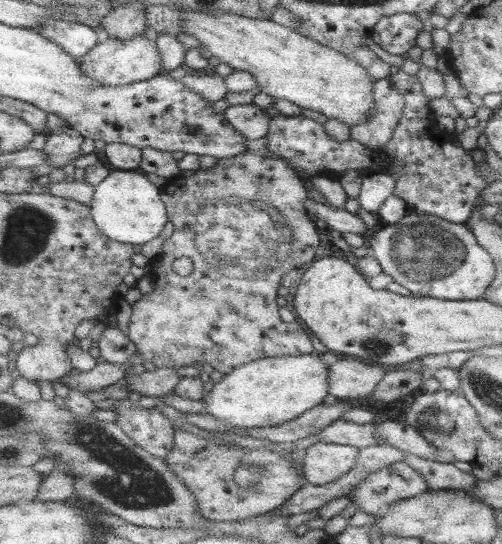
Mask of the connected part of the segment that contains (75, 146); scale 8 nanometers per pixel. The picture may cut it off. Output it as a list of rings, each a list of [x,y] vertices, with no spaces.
[[[63,127],[48,135],[45,151],[50,154],[49,165],[63,168],[67,164],[73,164],[73,160],[81,158],[85,137],[73,127]]]

